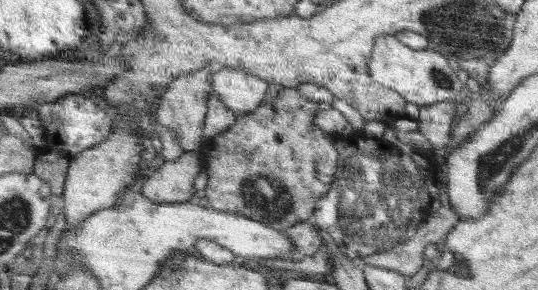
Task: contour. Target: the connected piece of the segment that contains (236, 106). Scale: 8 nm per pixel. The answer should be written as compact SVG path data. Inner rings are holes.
M222 68L213 76L213 91L236 116L253 112L269 91L269 82L248 70Z

